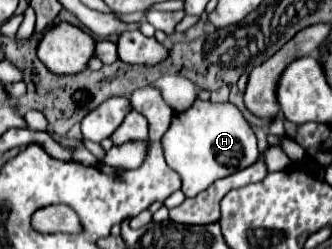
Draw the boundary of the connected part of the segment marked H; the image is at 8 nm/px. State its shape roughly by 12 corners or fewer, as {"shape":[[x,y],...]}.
{"shape":[[196,99],[162,137],[194,197],[258,161],[232,103]]}

